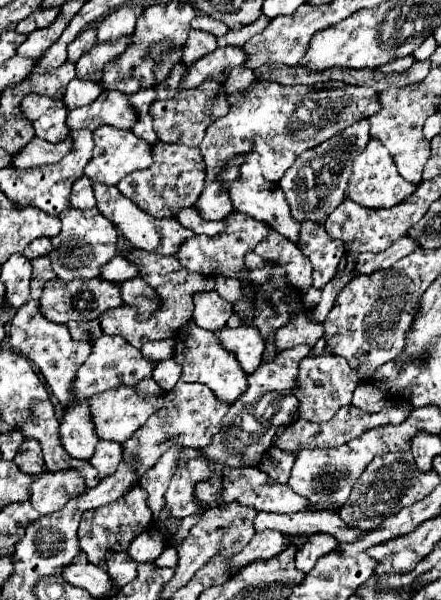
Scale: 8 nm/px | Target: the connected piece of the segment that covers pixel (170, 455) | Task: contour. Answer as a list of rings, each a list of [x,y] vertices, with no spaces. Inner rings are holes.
[[[170,447],[170,451],[166,455],[162,455],[162,459],[150,469],[146,471],[146,475],[140,479],[140,487],[148,493],[148,507],[154,515],[154,519],[158,519],[160,511],[164,509],[164,493],[168,489],[168,483],[174,475],[174,455],[178,455],[182,447]]]

